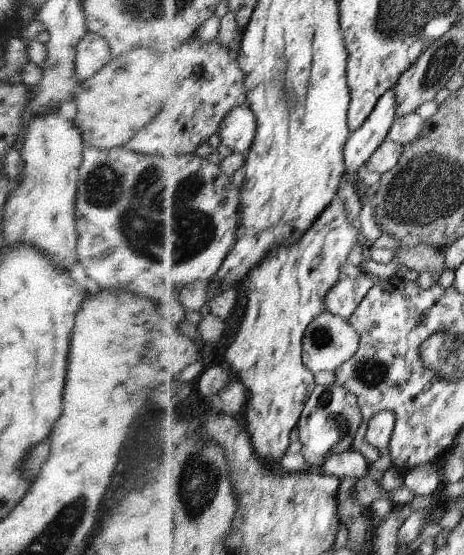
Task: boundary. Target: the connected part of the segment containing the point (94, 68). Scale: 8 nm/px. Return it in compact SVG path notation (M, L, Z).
M88 32L84 39L77 45L75 53L76 81L83 81L94 77L102 67L106 67L111 61L108 41L101 35Z

